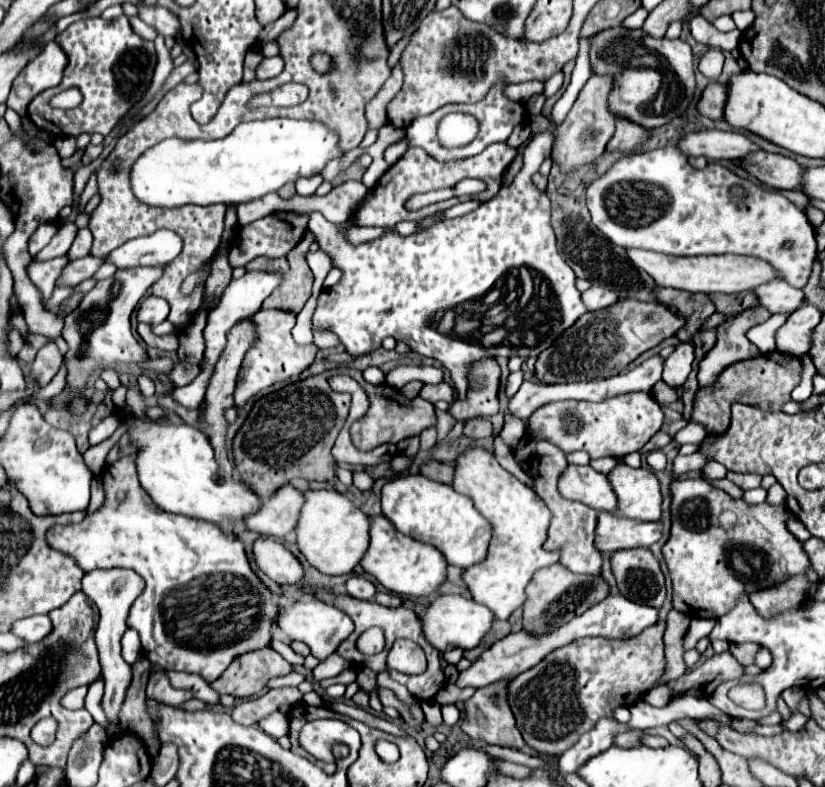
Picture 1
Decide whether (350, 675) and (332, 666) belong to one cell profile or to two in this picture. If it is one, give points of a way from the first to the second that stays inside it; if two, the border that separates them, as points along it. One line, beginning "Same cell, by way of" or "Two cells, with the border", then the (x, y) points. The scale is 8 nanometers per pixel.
Two cells, with the border (320, 683), (322, 680), (334, 678), (334, 676), (338, 676), (338, 674), (341, 674), (346, 670), (355, 669)

